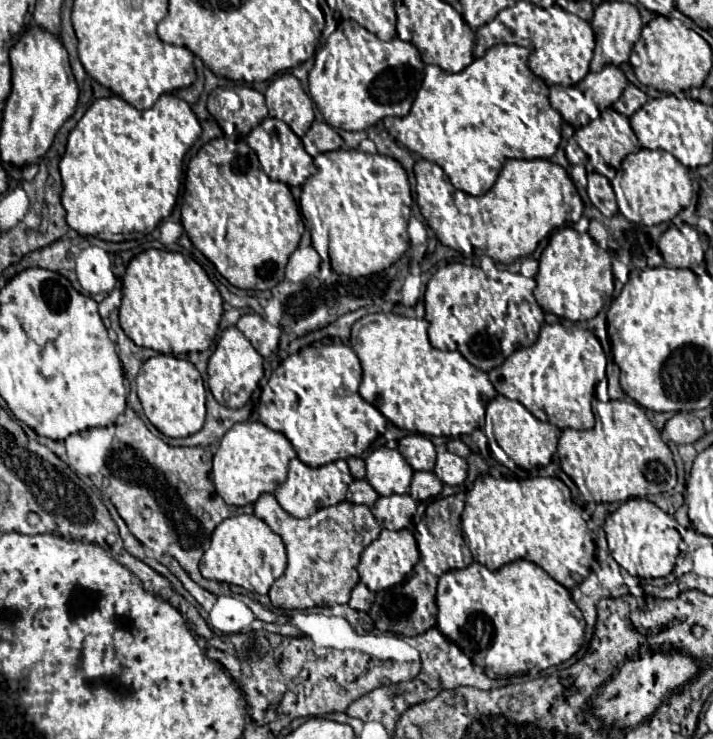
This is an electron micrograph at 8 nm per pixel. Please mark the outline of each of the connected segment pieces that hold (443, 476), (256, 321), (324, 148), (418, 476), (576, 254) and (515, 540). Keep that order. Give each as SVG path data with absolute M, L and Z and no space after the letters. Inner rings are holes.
M442 450L442 452L438 452L434 474L448 486L460 486L466 480L468 464L464 458L460 458L448 450Z
M244 314L236 328L250 340L250 344L254 344L254 348L258 348L264 358L268 358L278 348L280 328L268 324L260 314Z
M314 122L301 140L304 149L312 157L344 146L344 140L340 138L340 134L326 122Z
M414 472L412 478L412 494L418 500L426 500L426 498L434 498L442 492L442 482L432 474L432 472Z
M574 228L556 230L538 261L538 286L534 290L534 296L544 312L548 310L572 322L590 320L606 302L612 300L614 276L610 254L602 250L588 234L578 234Z
M482 474L476 478L474 488L467 492L466 508L462 512L462 532L464 540L476 562L484 564L488 570L498 570L500 566L514 560L530 560L544 568L556 582L568 590L580 584L590 574L590 564L595 560L595 535L588 529L582 518L582 509L570 496L568 486L558 478L492 478Z

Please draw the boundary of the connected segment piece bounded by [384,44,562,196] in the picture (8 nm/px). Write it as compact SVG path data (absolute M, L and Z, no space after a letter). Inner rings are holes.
M498 44L456 74L444 72L438 66L426 66L424 82L412 104L410 114L404 118L384 120L388 134L398 144L416 152L424 160L438 164L446 172L454 188L472 196L486 194L494 186L504 160L550 158L560 144L562 116L552 110L548 102L546 82L528 68L528 56L528 48L516 44Z

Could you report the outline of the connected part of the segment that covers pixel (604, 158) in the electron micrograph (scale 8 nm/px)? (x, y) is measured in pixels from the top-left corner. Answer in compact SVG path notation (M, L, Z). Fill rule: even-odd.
M612 108L602 110L596 120L592 120L588 126L577 129L564 148L565 155L572 165L584 165L587 173L595 171L606 176L608 180L614 178L616 170L620 168L620 162L628 154L638 150L640 150L640 142L630 128L630 120Z

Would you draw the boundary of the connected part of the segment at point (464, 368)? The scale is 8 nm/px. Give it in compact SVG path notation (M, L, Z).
M368 314L364 318L360 318L354 326L352 326L352 336L350 336L350 346L354 348L356 356L360 358L362 362L362 370L364 370L364 376L362 376L362 384L360 384L360 396L370 402L372 406L376 406L392 424L396 424L398 428L404 428L404 430L410 430L410 432L418 432L418 434L426 434L426 436L446 436L446 438L458 438L458 436L464 436L464 434L470 434L472 430L476 428L482 428L484 426L484 412L486 412L486 404L496 396L496 390L488 378L486 372L474 368L472 364L466 362L466 358L460 354L460 352L442 352L438 348L434 348L430 342L428 342L428 322L426 320L418 320L418 318L406 318L406 316L398 316L398 314Z

